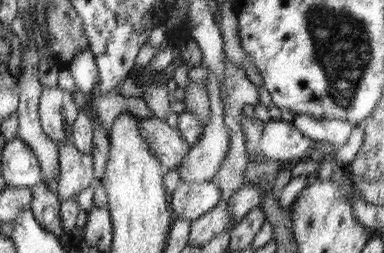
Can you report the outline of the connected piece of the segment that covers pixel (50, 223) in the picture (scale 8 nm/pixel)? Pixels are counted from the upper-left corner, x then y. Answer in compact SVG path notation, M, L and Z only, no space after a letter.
M43 181L31 186L30 189L33 199L31 200L29 209L33 212L35 219L48 232L60 237L66 231L61 223L61 200L58 194L52 192Z

